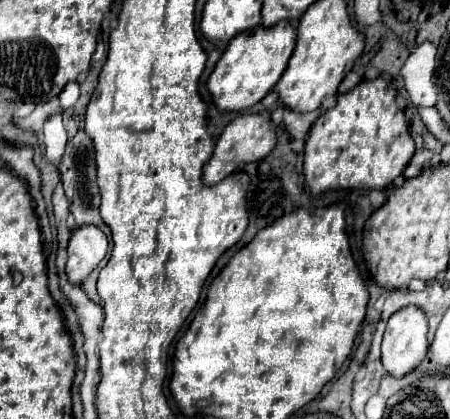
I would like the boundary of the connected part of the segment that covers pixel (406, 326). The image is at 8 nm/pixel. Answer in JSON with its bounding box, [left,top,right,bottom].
[382,307,428,377]

